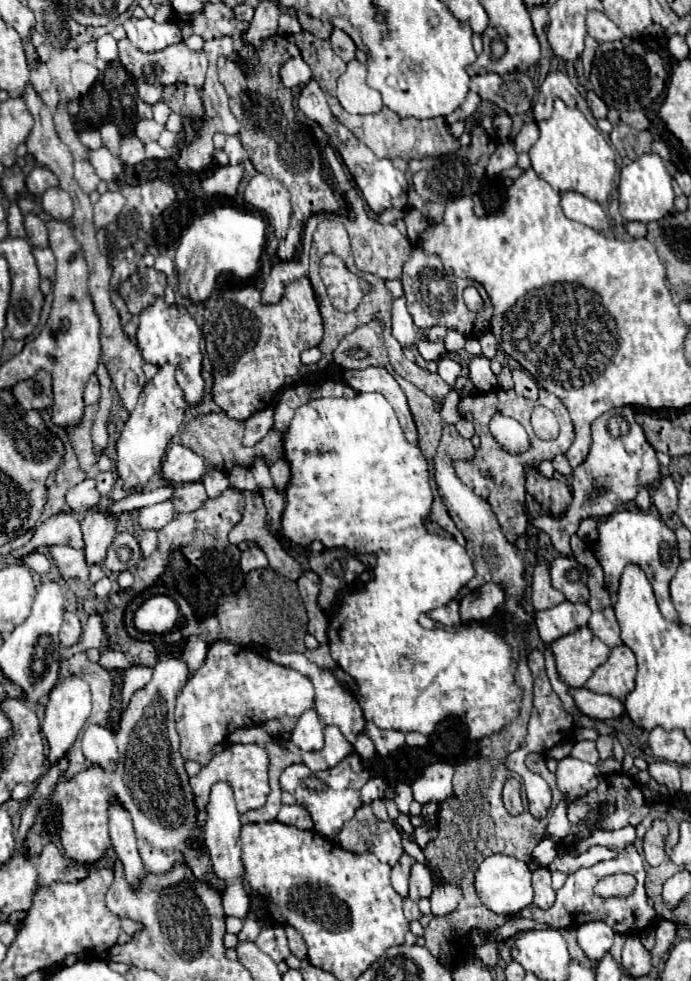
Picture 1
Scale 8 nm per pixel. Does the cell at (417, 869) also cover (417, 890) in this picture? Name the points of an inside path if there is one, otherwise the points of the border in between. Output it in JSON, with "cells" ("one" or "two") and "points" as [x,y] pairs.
{"cells":"one","points":[[413,889]]}

